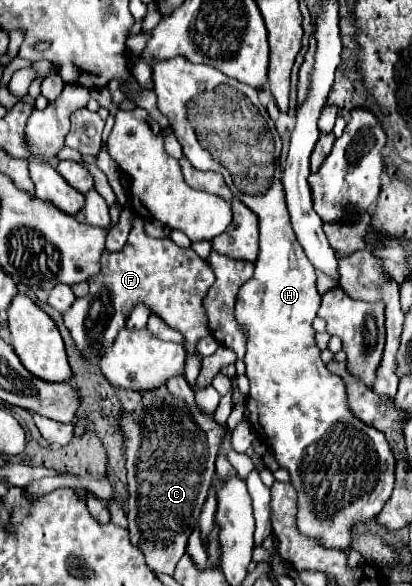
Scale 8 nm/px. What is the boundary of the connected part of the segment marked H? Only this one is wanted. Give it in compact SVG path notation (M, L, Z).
M177 56L169 62L153 64L153 84L159 110L169 118L169 124L183 148L183 156L197 170L221 172L231 192L259 218L261 238L255 276L249 280L249 284L243 284L235 304L235 316L239 324L247 328L249 336L247 354L243 360L251 384L247 396L247 406L251 412L249 422L275 452L279 466L287 468L291 474L291 484L297 488L299 496L299 530L307 536L321 538L325 546L347 550L353 526L365 518L377 516L389 500L395 484L395 456L383 432L353 416L347 404L345 382L327 370L325 362L321 360L321 350L317 348L313 330L321 296L315 288L315 268L307 260L289 224L285 192L281 192L281 166L275 152L275 144L281 144L281 138L277 136L275 124L269 118L265 106L259 102L257 90L217 72L215 68L205 64L189 64L185 58Z

